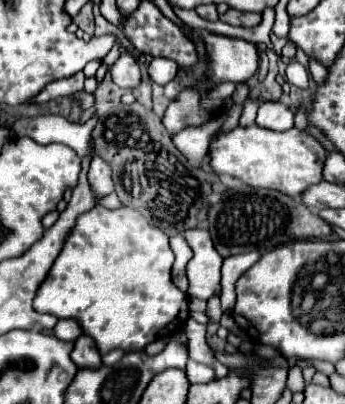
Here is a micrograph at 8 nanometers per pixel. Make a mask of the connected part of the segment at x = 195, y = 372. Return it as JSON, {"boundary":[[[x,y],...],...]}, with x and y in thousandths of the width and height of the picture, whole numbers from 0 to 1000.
{"boundary":[[[548,886],[548,896],[542,896],[536,926],[542,926],[542,941],[548,941],[554,950],[565,950],[565,946],[606,946],[606,941],[623,936],[623,921],[617,921],[612,906],[577,901],[577,896],[554,891],[554,886]]]}

